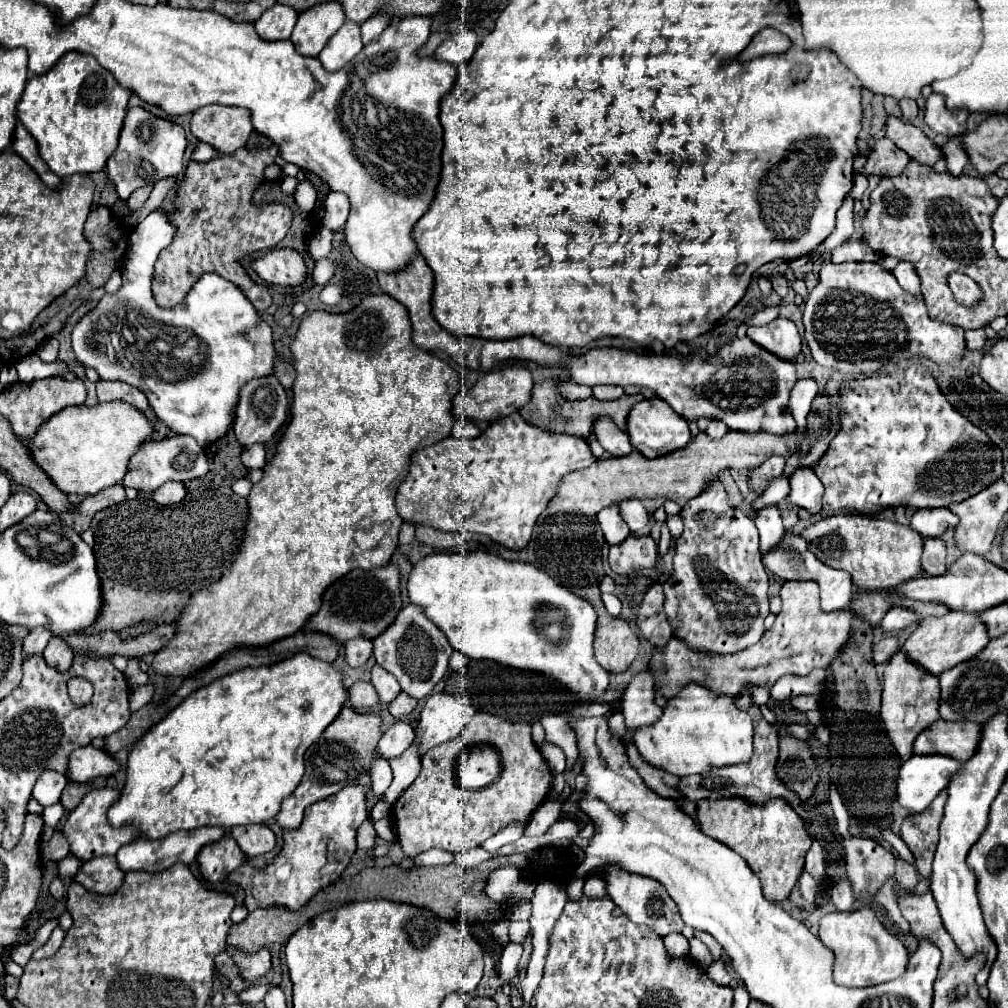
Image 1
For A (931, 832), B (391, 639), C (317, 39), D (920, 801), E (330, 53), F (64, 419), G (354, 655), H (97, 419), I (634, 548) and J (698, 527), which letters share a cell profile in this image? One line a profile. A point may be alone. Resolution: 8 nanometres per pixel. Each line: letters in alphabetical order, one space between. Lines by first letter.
A
B
C
D
E
F H
G
I
J

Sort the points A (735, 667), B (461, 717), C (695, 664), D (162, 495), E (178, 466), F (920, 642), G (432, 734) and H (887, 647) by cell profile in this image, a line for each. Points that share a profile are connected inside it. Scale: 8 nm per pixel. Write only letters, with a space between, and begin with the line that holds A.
A C
B G
D
E
F
H

